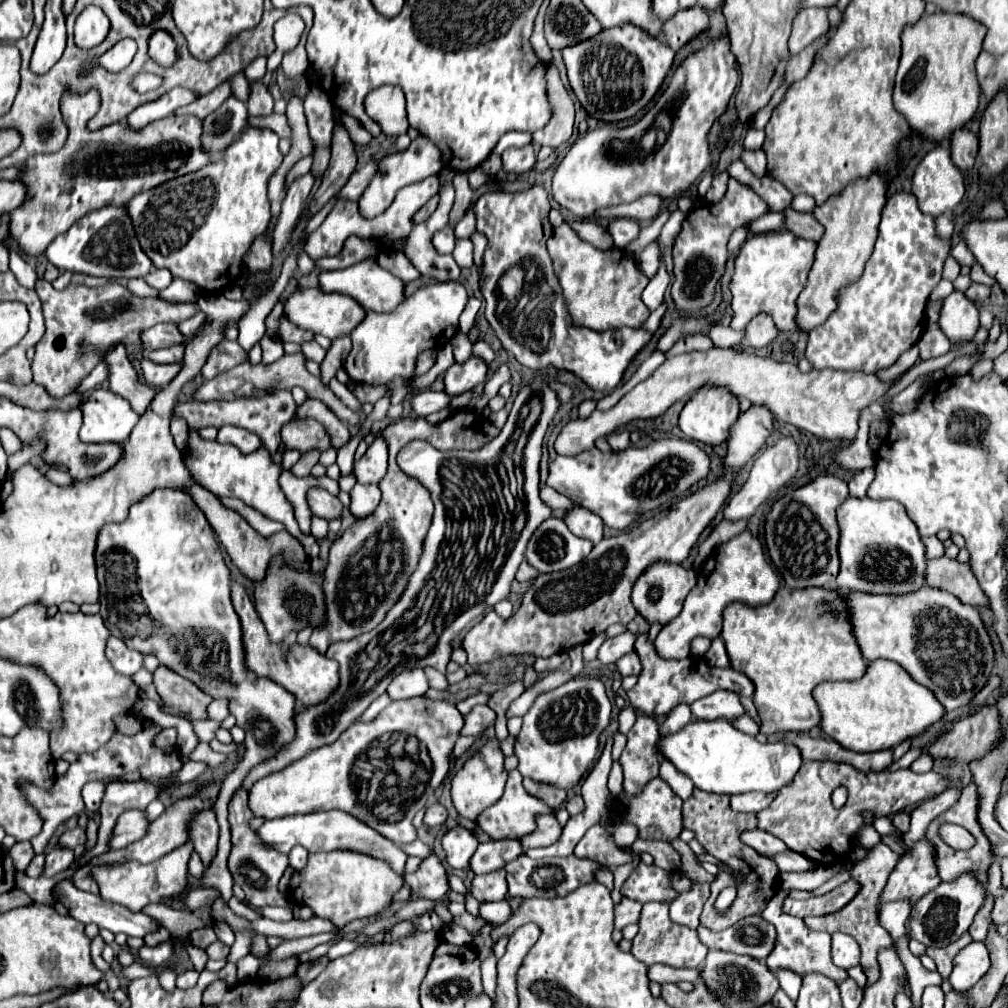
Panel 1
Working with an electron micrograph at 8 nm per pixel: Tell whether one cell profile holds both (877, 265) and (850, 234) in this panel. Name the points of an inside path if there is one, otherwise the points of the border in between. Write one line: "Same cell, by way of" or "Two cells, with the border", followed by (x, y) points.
Two cells, with the border (839, 304), (838, 296), (840, 292), (845, 287), (859, 280), (873, 252), (878, 237), (881, 213), (883, 212), (883, 207), (885, 207), (886, 199)

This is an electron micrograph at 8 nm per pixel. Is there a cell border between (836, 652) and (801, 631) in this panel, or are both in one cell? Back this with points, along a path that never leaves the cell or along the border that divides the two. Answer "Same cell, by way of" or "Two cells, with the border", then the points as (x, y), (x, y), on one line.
Same cell, by way of (814, 650)

